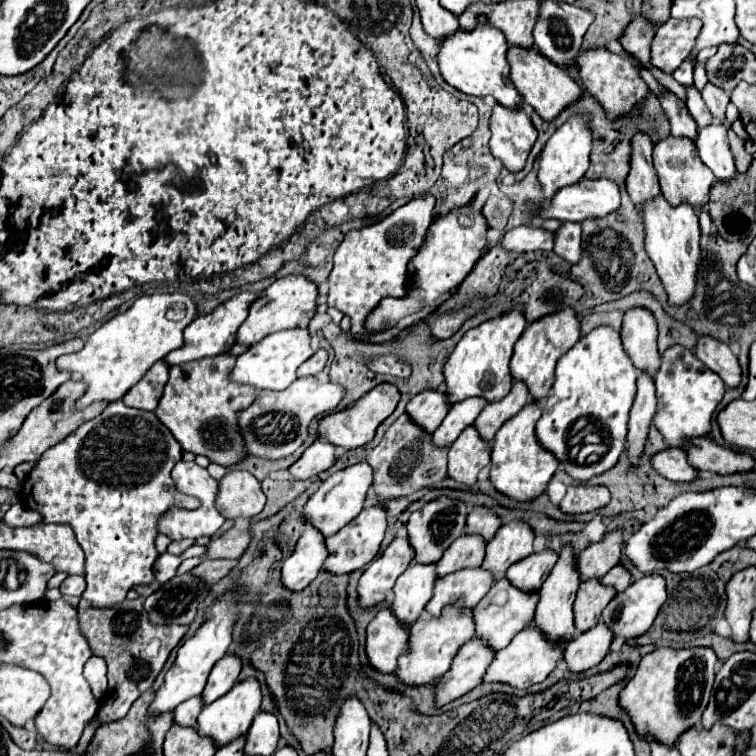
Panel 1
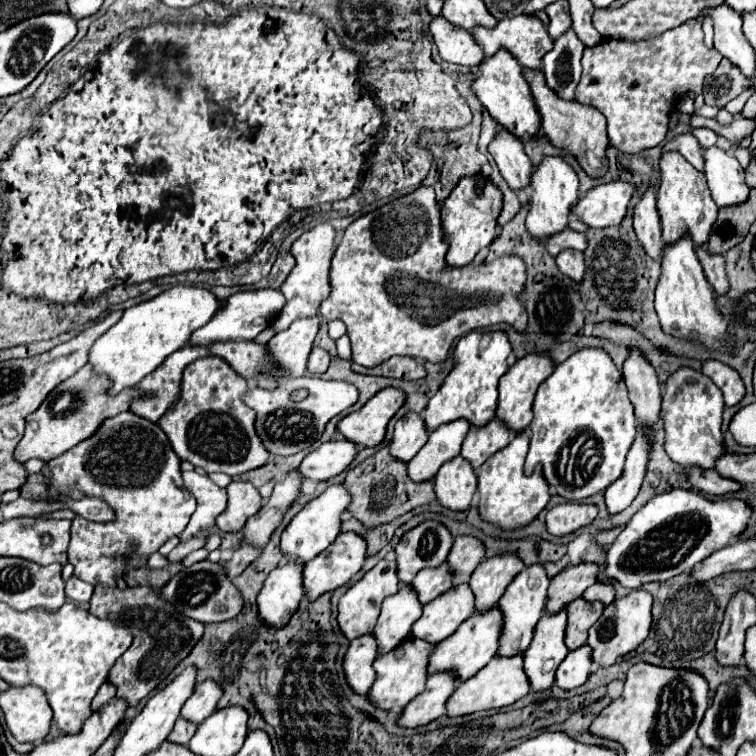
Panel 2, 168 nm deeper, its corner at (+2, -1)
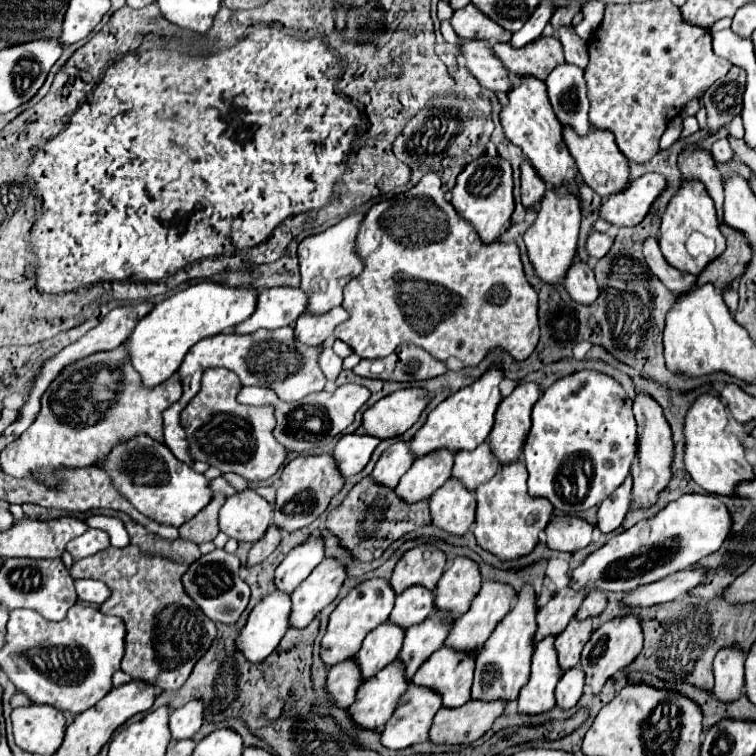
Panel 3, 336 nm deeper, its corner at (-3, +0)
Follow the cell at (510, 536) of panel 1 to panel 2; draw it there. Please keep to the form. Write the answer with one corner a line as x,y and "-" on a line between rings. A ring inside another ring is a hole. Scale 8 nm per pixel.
512,552
482,560
476,572
472,572
470,576
470,588
476,596
476,610
484,612
496,606
506,586
522,568
524,568
524,562

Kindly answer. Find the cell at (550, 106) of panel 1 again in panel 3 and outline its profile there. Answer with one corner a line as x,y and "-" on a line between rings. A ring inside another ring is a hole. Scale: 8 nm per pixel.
565,127
563,139
569,147
571,157
575,159
583,183
589,185
599,197
609,197
615,195
615,191
623,191
625,187
629,187
629,163
625,155
619,151
619,147
615,145
613,133
591,127
591,133
587,137
579,137
571,127

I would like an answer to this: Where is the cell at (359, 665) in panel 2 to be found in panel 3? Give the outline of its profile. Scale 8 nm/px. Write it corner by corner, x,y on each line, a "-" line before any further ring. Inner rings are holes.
347,659
343,663
337,663
327,673
327,685
325,685
325,701
333,707
347,709
357,693
357,687
363,683
359,667
353,659

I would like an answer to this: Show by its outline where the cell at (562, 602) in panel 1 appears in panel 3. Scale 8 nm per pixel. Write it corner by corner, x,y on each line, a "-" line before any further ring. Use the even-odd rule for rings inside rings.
547,637
537,643
533,661
531,661
531,679
519,693
519,713
521,715
539,715
555,707
555,685
559,681
557,653
553,649
555,637

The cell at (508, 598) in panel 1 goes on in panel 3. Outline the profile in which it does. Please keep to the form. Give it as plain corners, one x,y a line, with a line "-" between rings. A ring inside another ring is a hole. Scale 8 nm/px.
441,647
419,667
411,681
413,685
437,691
441,695
441,705
455,709
469,701
473,667
473,655
463,655
461,651

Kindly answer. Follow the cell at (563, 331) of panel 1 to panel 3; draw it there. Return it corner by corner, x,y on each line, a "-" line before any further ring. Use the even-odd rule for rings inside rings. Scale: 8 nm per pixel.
535,383
519,385
507,399
501,401
495,413
495,425
489,435
493,457
499,465
521,461
521,447
531,427
531,407
539,399

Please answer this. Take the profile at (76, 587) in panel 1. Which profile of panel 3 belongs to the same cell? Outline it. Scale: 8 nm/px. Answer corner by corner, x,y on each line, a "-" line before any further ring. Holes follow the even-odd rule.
81,579
81,581
75,581
75,587
77,587
79,599
85,601
85,603
91,603
91,605
101,605
111,595
109,587
105,583
101,583
101,581

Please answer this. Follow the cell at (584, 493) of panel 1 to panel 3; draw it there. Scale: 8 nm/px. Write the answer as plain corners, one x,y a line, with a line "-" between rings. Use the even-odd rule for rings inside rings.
555,517
545,529
545,545
555,551
579,551
591,543
593,525
579,517

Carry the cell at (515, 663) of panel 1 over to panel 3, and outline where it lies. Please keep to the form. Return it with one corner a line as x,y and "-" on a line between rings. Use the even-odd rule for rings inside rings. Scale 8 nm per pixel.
469,701
457,709
439,709
429,729
431,743
471,745
481,739
505,709
503,701

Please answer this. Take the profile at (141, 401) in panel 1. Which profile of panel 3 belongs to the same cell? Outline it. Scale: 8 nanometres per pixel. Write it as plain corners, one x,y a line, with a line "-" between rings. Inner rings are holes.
281,327
273,331
253,331
249,335
237,335
237,333
221,333
213,339
201,339
193,351
185,357
185,363
179,369
181,383
183,383
183,395
177,403
167,407
163,411
163,433
165,433
165,445
173,451
173,455
179,461
185,461
187,465
193,465
193,457
189,455
189,443
183,427
179,425
179,413
187,407
187,403
199,393
201,389
201,375
205,369
211,367
225,367
241,379
243,385
255,385
255,387
269,387
277,393
283,401
299,401
309,393
321,391
325,387
325,375
319,369
317,355
321,353
321,347
305,347
295,339
295,333
291,327

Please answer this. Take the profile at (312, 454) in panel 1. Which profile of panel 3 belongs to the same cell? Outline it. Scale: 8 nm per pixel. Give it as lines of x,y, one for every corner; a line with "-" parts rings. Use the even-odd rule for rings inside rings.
361,433
343,435
333,451
341,475
343,477
357,475
367,465
373,449
379,443
381,443
381,439
371,437
371,435
361,435

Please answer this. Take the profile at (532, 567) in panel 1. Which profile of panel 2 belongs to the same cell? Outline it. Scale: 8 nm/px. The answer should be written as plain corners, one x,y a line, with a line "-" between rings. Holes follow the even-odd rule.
542,564
526,566
520,574
514,576
512,584
506,588
504,596
498,602
500,610
504,614
504,630
502,630
502,638
500,638
500,650
498,650
500,656
512,656
512,654
518,654
528,648
532,634
534,634
534,626
544,614
544,600
548,598
548,584
550,584
550,580
548,580

